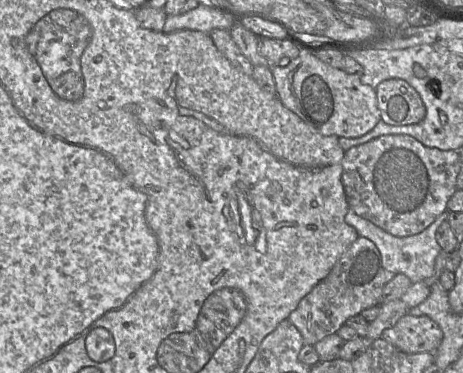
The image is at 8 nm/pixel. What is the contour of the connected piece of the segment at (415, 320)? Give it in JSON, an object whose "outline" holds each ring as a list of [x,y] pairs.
{"outline":[[[408,313],[395,326],[384,330],[381,338],[407,354],[435,353],[443,341],[443,331],[438,323],[429,316],[413,316]]]}

